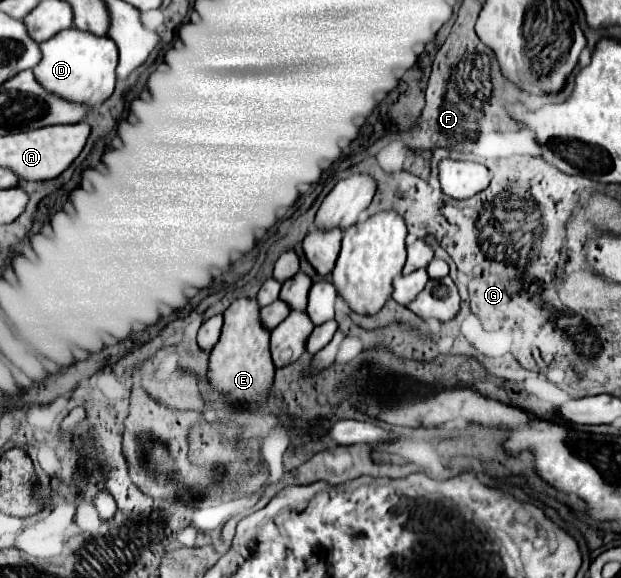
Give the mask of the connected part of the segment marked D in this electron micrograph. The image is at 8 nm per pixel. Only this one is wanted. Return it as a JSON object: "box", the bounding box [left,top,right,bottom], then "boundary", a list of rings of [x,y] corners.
{"box":[33,27,117,107],"boundary":[[[69,27],[57,33],[53,39],[39,43],[39,47],[41,61],[33,67],[33,73],[45,91],[87,107],[97,107],[111,97],[117,67],[117,45],[113,41],[77,27]]]}

